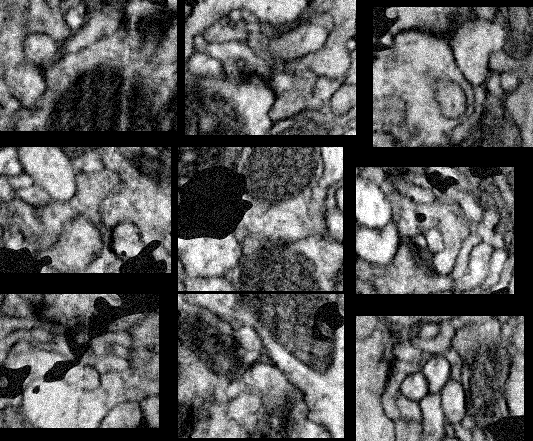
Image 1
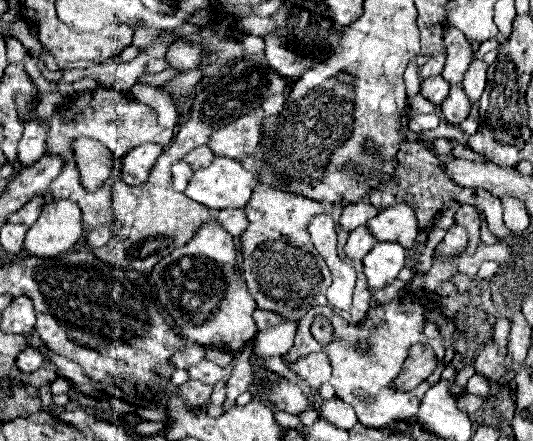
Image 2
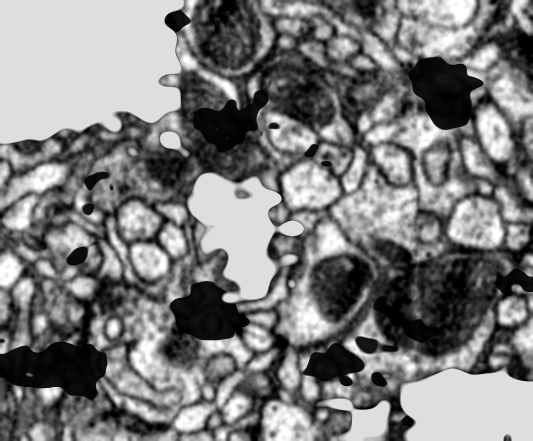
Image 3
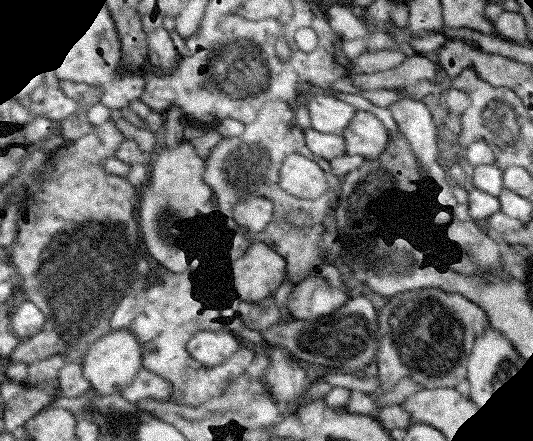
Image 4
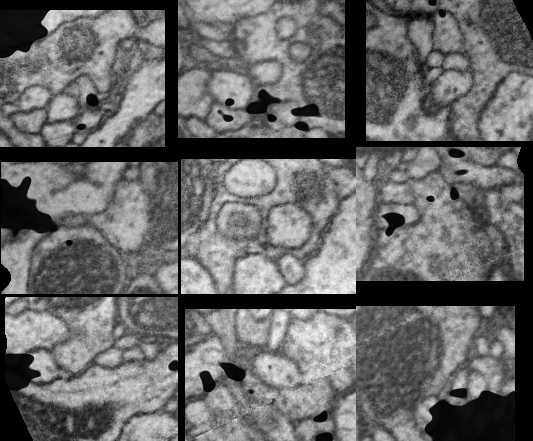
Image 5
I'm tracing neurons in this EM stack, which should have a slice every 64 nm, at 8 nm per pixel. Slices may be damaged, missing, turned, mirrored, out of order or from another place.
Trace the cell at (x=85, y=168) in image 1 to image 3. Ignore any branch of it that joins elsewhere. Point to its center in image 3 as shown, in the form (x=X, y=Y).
(x=431, y=228)

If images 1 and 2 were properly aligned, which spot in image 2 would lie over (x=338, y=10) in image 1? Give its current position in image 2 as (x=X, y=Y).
(x=313, y=424)

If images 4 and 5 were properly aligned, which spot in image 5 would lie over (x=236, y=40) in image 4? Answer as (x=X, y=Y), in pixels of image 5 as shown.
(x=372, y=58)

